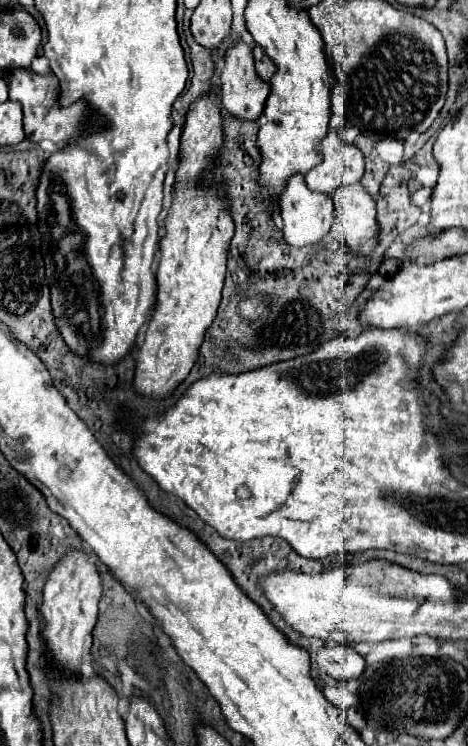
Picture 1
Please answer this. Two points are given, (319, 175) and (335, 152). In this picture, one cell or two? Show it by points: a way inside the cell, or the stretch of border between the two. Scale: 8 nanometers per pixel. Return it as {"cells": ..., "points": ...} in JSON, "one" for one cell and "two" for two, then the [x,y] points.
{"cells":"one","points":[[329,165]]}

